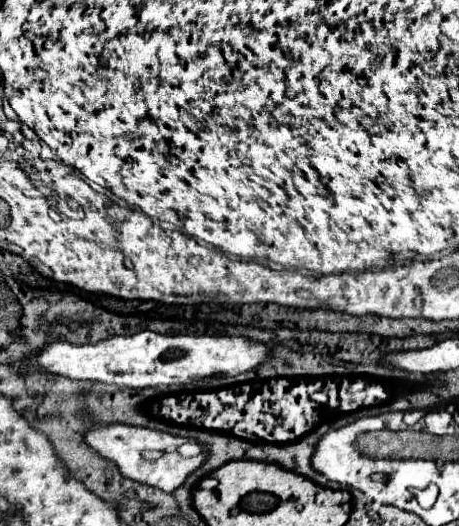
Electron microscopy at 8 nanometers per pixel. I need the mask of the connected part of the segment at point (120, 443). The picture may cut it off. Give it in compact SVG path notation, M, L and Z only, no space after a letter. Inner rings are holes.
M96 425L90 431L86 431L84 435L86 443L90 443L90 447L94 447L94 451L98 451L98 455L102 455L102 459L110 459L112 463L116 463L118 471L122 477L126 479L134 479L138 483L146 483L150 487L158 487L166 493L172 493L174 489L178 489L184 479L196 471L202 461L206 459L206 453L194 455L194 457L180 457L176 453L176 447L190 441L190 439L182 439L182 437L174 437L170 433L164 431L154 431L154 429L144 429L144 427L130 427L130 425ZM142 449L160 449L164 451L164 457L160 461L142 461L140 453Z

